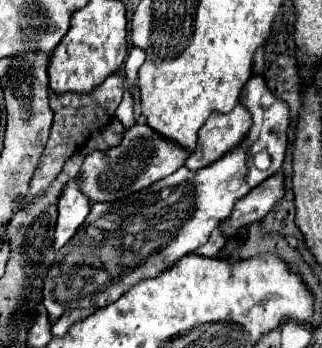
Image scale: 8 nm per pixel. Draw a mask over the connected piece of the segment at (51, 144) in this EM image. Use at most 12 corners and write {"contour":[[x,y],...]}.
{"contour":[[108,76],[88,94],[56,94],[28,208],[96,128],[114,118],[124,80]]}

